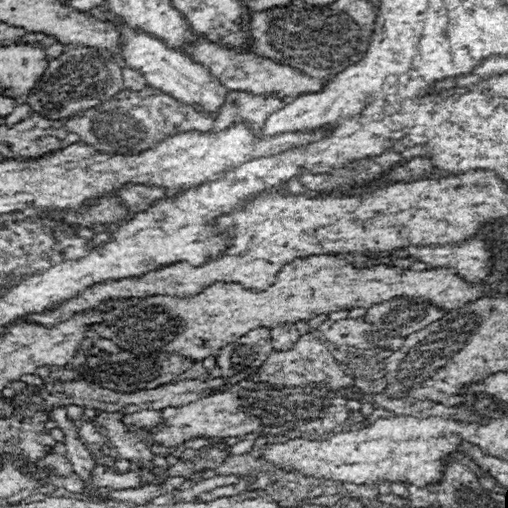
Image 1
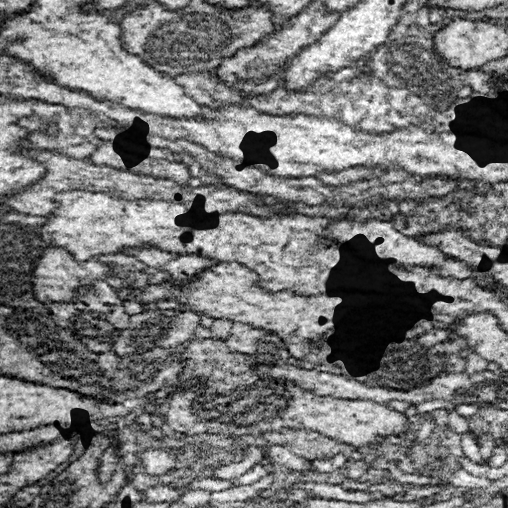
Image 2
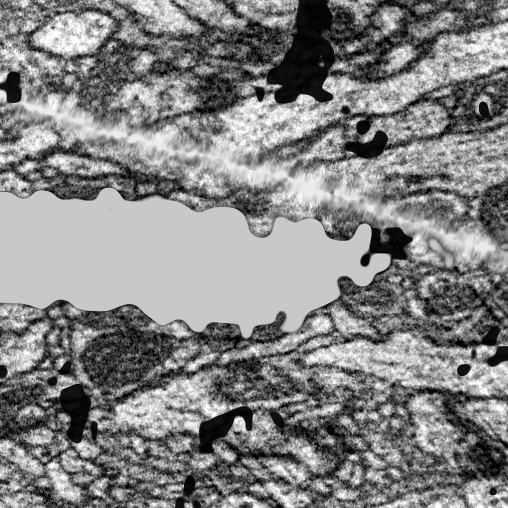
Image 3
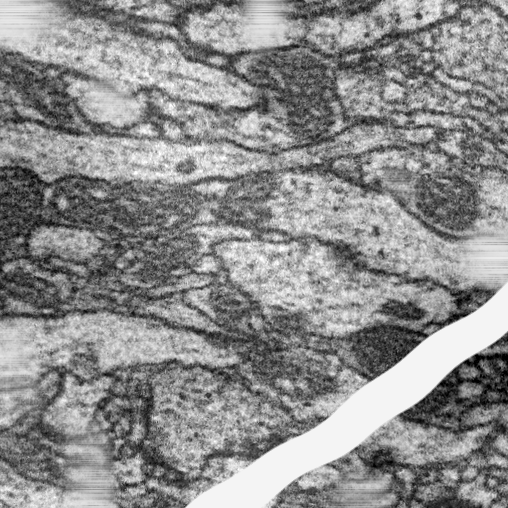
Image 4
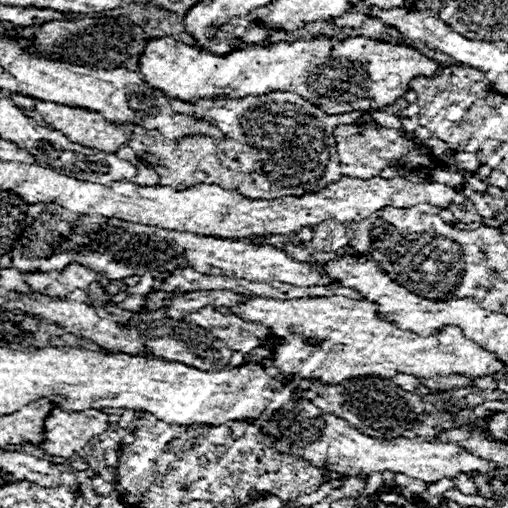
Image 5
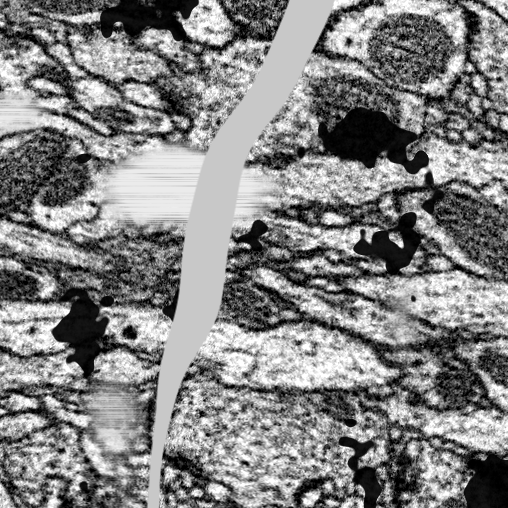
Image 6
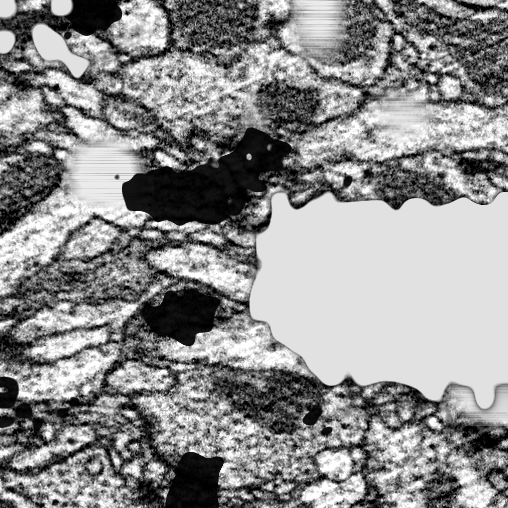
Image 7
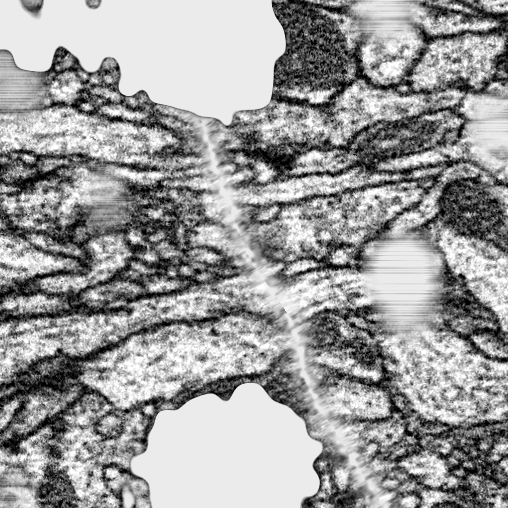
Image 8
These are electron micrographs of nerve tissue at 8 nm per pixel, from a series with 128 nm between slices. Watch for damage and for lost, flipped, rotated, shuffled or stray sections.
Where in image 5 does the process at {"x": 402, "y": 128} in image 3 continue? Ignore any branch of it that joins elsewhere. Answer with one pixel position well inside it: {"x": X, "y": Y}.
{"x": 86, "y": 128}

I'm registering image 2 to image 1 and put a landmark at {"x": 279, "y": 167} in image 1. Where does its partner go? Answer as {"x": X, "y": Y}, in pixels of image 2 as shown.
{"x": 218, "y": 168}

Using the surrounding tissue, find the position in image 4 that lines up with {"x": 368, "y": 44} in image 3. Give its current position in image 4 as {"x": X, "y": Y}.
{"x": 143, "y": 24}

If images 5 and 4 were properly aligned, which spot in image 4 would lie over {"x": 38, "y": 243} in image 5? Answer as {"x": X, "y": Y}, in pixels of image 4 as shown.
{"x": 58, "y": 210}

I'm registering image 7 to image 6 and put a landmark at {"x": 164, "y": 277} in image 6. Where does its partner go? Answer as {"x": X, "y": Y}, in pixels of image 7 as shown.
{"x": 157, "y": 292}

